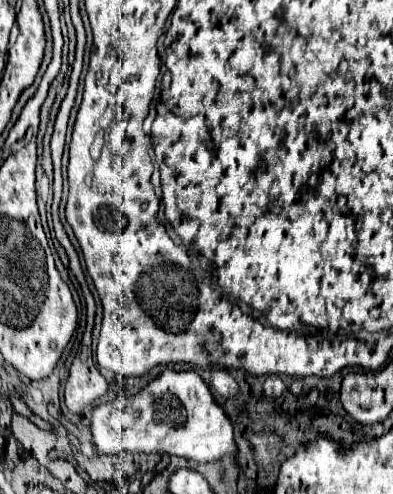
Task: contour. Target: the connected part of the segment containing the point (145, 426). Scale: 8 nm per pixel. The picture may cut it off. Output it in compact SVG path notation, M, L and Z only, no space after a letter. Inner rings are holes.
M165 369L157 379L149 381L143 391L135 395L119 393L111 401L103 401L91 409L91 435L93 445L101 453L163 453L183 457L191 463L209 463L229 457L231 463L237 461L237 447L233 443L233 427L225 411L213 399L207 383L193 371L173 371Z

